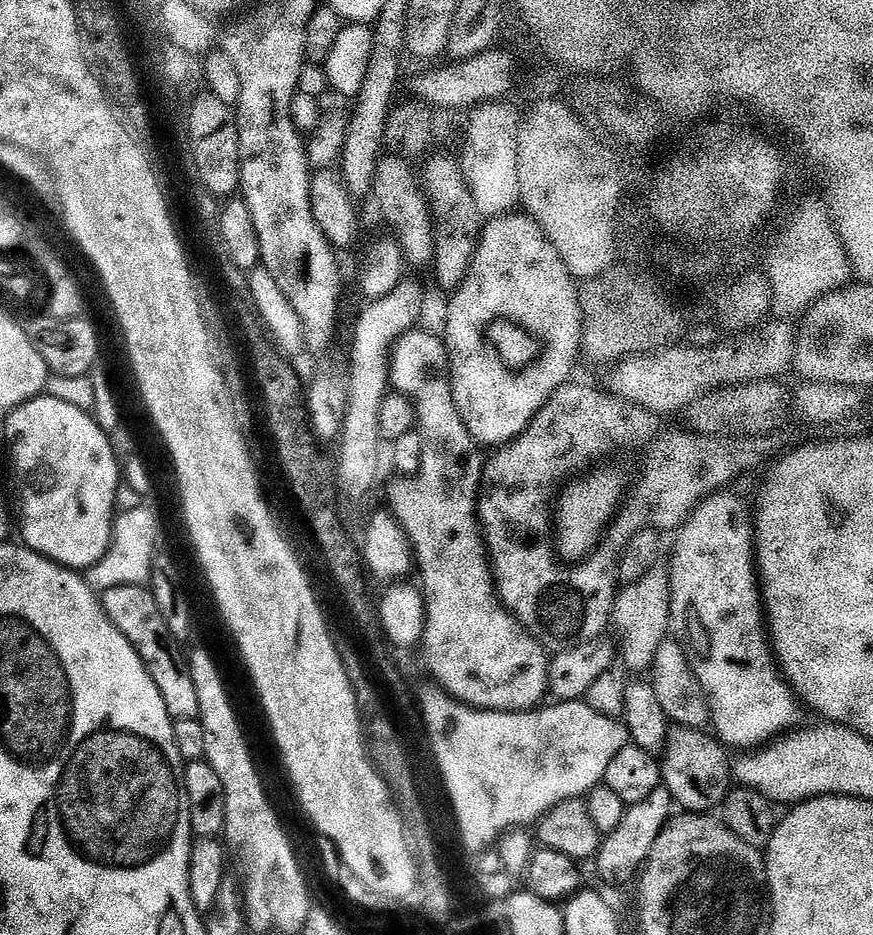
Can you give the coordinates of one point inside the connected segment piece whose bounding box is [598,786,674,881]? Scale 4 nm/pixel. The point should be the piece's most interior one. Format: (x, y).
(622, 855)

